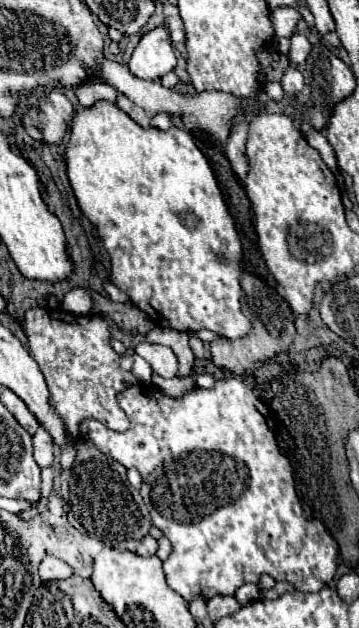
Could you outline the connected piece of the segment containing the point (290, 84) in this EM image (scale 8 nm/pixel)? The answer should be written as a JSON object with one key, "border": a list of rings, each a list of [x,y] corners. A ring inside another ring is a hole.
{"border":[[[290,72],[286,74],[286,78],[282,76],[282,88],[286,94],[298,94],[304,86],[304,78],[300,72]]]}

